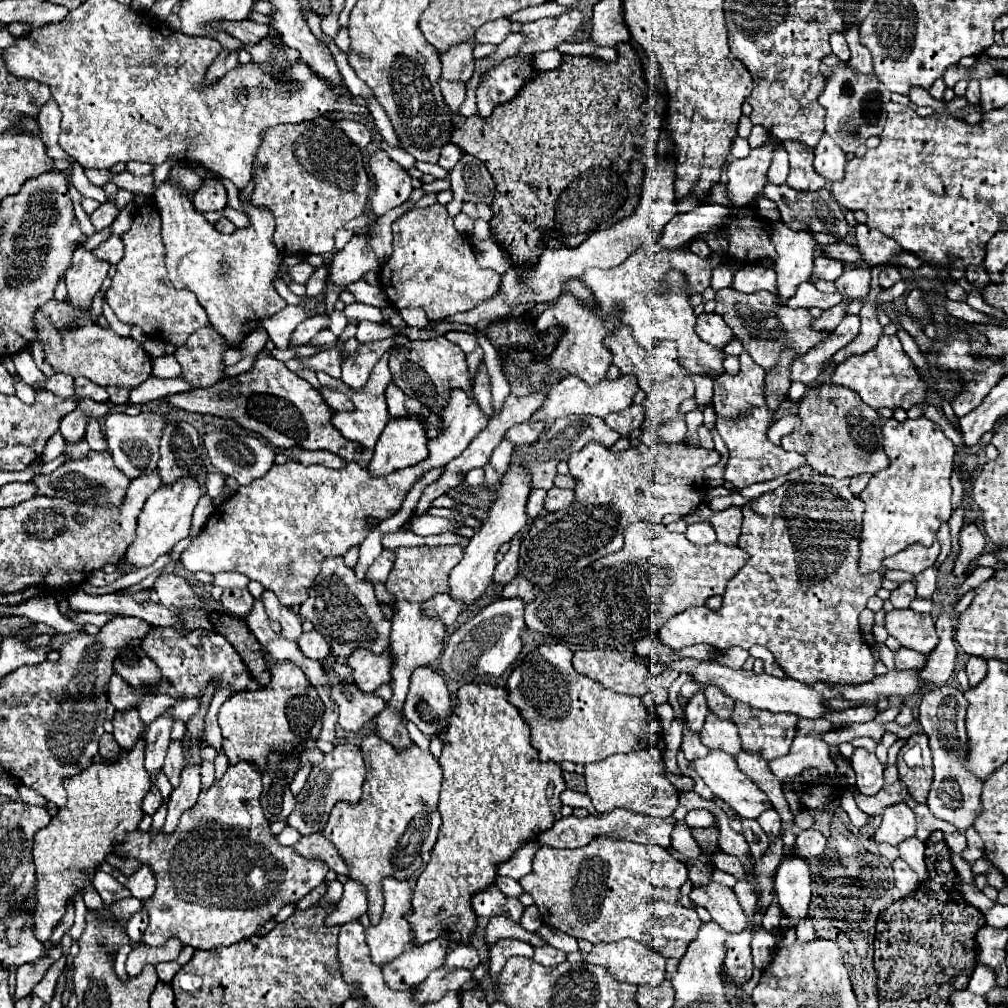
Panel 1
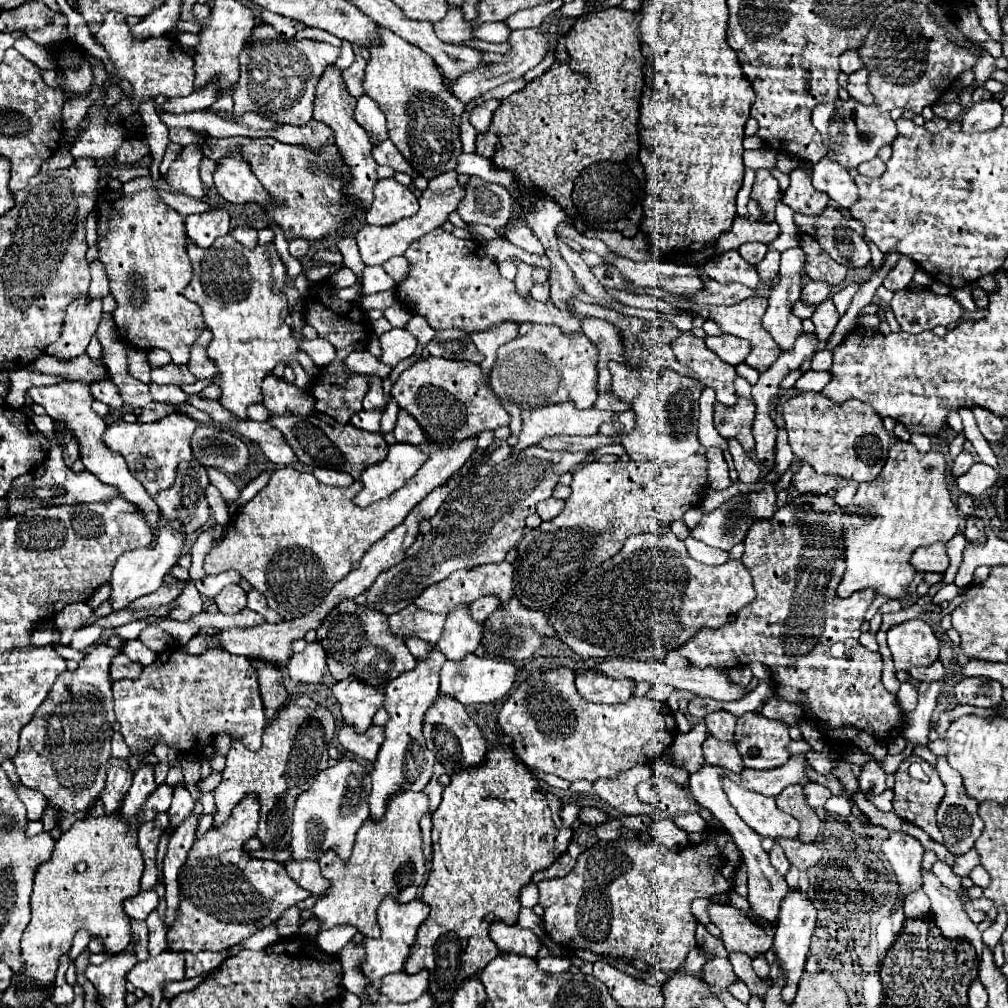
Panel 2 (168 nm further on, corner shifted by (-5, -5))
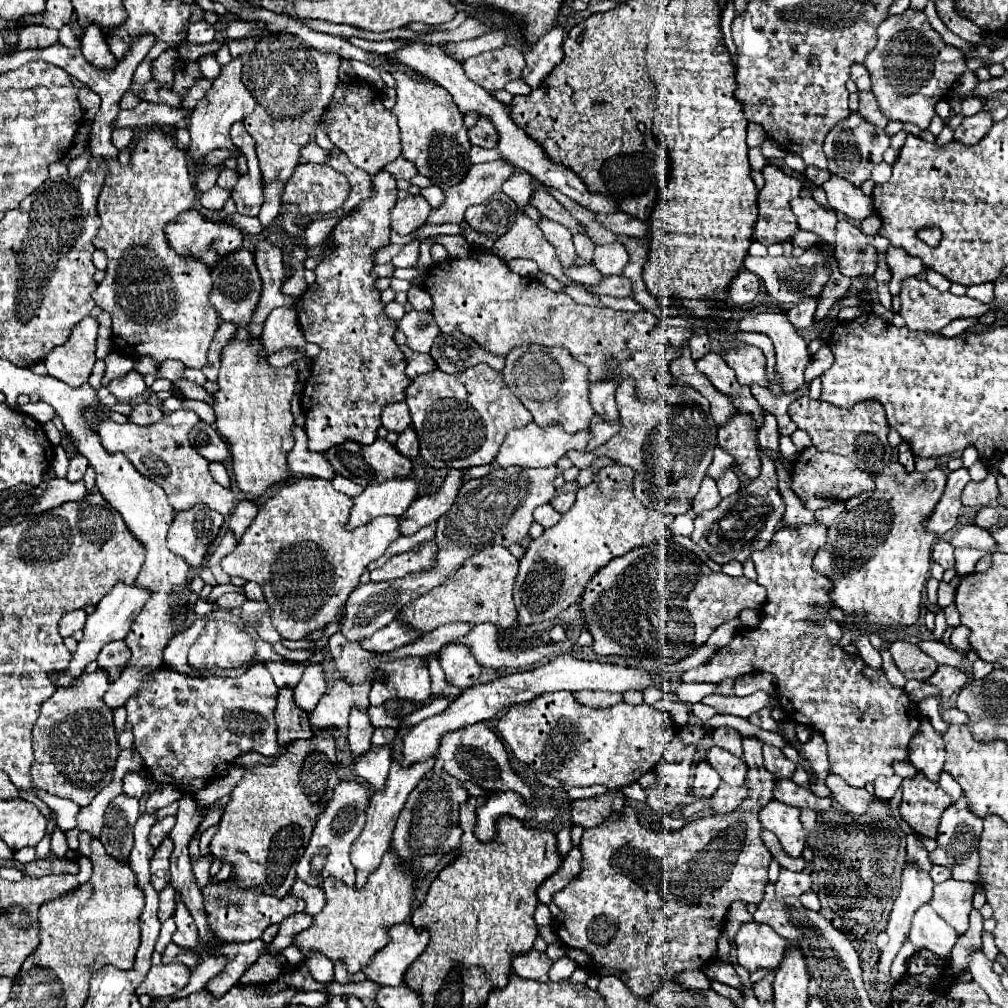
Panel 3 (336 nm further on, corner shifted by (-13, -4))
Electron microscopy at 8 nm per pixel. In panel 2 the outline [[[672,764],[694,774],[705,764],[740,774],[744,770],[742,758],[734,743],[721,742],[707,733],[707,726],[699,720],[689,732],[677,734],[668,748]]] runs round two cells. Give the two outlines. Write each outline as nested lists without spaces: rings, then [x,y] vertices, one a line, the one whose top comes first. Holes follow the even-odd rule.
[[[699,720],[689,732],[677,734],[675,741],[668,748],[672,764],[676,768],[683,768],[689,774],[702,770],[706,764],[702,745],[708,736],[710,735],[707,733],[707,726],[703,720]]]
[[[708,736],[702,745],[706,764],[718,766],[719,769],[740,774],[744,770],[742,758],[734,743],[721,742]]]

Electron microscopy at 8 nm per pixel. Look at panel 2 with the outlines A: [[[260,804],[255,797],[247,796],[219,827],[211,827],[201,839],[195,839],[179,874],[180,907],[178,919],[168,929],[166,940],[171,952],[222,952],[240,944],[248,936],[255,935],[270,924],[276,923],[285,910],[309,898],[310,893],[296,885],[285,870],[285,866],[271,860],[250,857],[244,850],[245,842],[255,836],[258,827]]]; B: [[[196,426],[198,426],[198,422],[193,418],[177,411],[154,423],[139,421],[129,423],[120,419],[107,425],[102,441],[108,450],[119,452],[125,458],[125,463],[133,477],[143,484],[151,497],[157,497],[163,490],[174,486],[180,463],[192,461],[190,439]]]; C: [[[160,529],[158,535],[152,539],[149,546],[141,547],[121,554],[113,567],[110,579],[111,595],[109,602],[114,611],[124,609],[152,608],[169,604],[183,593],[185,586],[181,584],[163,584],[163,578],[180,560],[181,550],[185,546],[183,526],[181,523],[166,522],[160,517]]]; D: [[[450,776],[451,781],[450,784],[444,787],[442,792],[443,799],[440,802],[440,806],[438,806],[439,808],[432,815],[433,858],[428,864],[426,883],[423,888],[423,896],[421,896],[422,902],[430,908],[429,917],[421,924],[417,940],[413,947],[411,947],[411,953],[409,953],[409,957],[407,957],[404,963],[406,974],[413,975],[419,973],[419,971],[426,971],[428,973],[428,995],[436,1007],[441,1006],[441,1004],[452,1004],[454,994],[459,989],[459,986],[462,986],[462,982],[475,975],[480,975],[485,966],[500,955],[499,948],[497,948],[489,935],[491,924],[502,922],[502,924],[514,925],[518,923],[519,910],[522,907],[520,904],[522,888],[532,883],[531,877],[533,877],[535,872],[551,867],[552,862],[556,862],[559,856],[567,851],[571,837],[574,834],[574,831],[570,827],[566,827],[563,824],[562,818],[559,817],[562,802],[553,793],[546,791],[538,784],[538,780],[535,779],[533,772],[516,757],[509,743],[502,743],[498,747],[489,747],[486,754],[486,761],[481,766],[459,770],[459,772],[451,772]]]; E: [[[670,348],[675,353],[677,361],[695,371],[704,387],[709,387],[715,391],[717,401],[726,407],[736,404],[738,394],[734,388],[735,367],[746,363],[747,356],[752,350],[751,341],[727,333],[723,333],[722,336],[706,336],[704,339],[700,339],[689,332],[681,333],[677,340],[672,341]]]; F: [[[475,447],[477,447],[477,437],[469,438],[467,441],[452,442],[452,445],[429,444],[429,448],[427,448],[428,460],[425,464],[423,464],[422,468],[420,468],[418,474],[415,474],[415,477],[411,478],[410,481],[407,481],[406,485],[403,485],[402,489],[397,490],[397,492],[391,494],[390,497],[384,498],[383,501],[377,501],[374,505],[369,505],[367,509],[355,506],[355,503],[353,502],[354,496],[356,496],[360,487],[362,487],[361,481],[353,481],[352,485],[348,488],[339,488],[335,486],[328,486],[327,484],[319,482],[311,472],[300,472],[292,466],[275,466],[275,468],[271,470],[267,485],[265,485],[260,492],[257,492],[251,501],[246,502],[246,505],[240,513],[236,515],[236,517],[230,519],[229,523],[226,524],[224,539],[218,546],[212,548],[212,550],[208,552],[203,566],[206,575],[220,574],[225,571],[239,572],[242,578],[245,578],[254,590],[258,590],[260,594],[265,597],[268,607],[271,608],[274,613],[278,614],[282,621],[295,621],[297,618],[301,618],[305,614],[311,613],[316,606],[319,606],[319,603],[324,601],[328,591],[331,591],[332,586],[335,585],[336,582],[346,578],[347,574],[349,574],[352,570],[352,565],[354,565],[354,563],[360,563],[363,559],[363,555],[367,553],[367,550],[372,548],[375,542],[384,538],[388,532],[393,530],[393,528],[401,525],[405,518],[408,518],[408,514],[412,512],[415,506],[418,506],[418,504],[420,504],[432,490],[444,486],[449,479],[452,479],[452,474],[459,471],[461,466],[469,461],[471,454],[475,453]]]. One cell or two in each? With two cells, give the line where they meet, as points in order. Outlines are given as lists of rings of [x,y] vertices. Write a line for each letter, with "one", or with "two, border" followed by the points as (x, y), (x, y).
A: one
B: one
C: two, border (163, 584), (156, 590), (139, 597), (128, 608)
D: one
E: two, border (704, 339), (704, 344), (709, 349), (734, 367)
F: one

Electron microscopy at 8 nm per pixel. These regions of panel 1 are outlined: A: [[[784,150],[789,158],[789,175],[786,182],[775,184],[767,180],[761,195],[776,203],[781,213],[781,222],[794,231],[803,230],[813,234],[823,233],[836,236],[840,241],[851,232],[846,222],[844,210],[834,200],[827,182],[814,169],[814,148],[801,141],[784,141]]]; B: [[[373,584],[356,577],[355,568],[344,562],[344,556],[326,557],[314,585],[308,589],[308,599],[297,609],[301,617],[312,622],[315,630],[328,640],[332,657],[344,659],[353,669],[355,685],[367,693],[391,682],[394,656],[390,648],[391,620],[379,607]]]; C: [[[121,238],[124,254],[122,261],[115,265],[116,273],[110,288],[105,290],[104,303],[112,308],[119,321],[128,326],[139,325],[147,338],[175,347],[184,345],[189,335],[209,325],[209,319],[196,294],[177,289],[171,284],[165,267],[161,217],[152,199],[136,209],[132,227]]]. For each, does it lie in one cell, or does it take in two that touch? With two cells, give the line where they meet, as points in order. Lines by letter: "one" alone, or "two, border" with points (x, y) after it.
A: two, border (785, 182), (798, 190), (808, 191), (827, 187)
B: two, border (389, 648), (379, 653), (359, 646), (344, 659)
C: one

